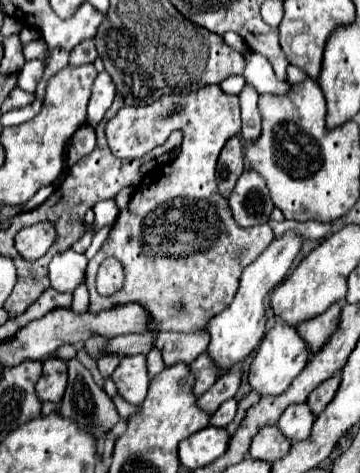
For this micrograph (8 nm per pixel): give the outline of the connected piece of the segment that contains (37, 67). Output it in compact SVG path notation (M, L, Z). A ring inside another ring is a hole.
M29 60L23 70L19 72L19 80L17 80L17 86L25 92L35 92L39 80L41 80L45 66L41 63L41 60Z

